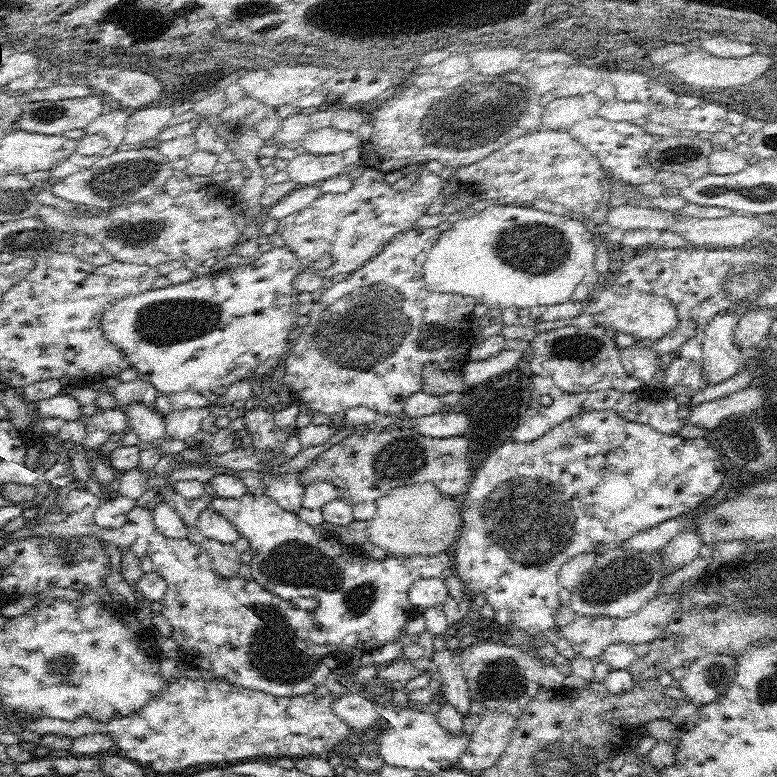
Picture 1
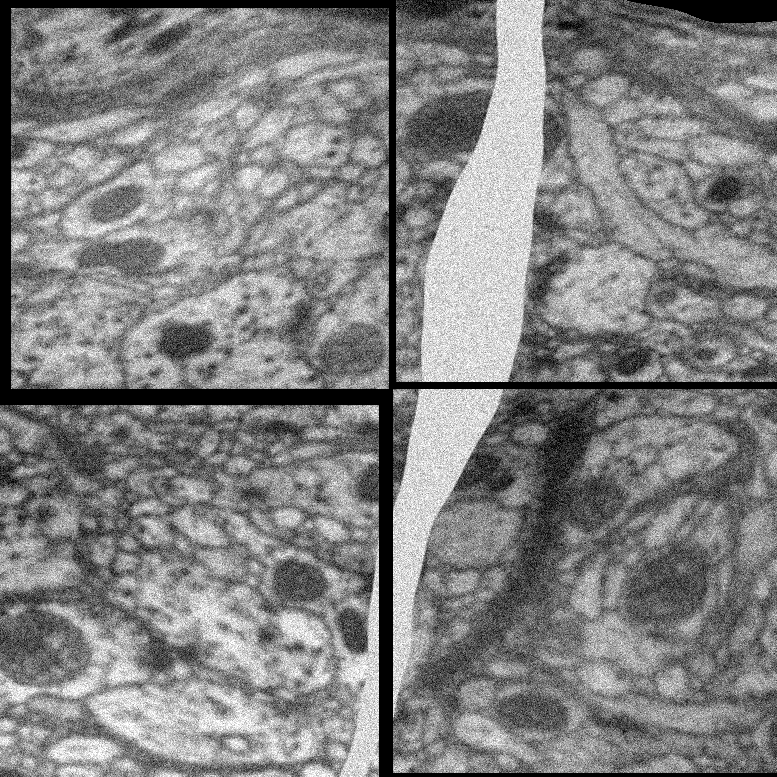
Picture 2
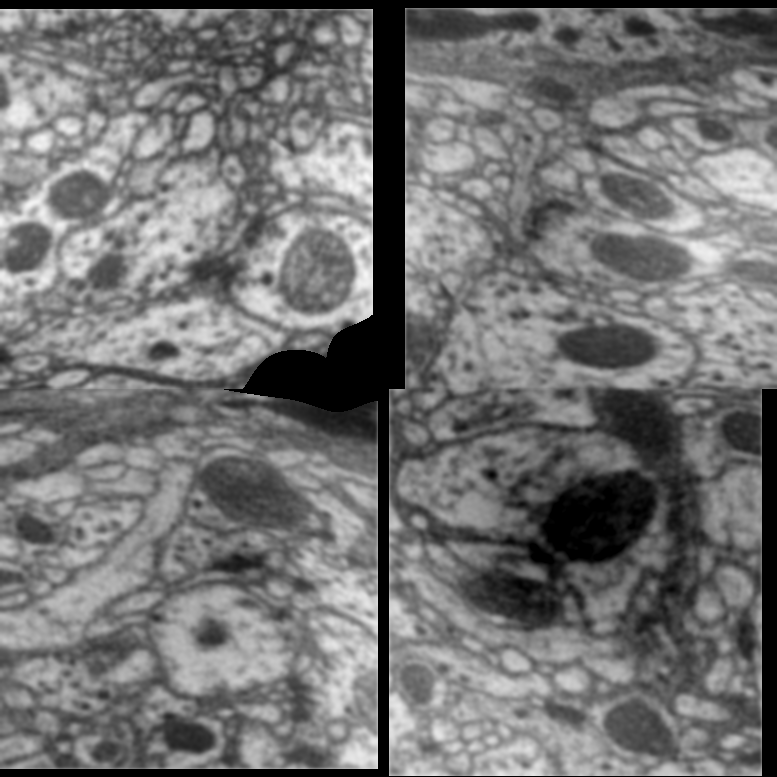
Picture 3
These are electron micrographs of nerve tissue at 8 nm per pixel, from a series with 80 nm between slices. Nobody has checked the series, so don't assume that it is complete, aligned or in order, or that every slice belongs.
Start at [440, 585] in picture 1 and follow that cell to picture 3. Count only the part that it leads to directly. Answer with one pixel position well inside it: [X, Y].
[734, 588]

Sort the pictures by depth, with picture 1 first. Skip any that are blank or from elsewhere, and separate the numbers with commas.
1, 3, 2

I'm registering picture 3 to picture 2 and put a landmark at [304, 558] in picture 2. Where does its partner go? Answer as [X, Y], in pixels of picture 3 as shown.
[72, 174]

